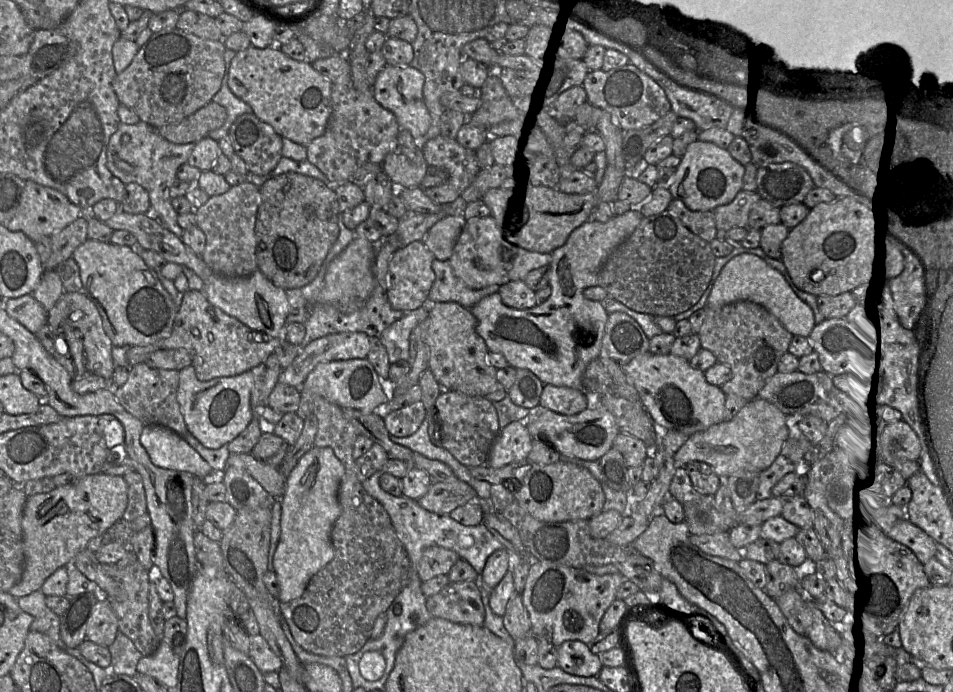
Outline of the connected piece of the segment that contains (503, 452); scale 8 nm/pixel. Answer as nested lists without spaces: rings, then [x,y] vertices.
[[[514,421],[502,428],[497,435],[487,460],[492,468],[526,460],[532,449],[533,437],[524,421]]]

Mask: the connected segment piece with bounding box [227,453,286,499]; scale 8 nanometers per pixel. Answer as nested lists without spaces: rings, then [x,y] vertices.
[[[230,453],[227,465],[243,467],[275,499],[284,494],[286,477],[282,475],[278,468],[256,459],[251,453]]]

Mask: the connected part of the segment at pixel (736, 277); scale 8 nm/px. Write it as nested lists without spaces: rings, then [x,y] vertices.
[[[741,254],[725,264],[709,294],[706,308],[718,308],[736,301],[760,304],[793,336],[808,337],[816,325],[812,309],[795,295],[783,275],[753,254]]]

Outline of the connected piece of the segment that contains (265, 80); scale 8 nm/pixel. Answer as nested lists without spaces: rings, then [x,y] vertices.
[[[277,45],[264,49],[250,46],[237,52],[230,63],[228,86],[236,97],[250,105],[256,117],[269,124],[282,138],[305,147],[325,132],[332,113],[332,82],[316,71],[311,63],[290,58]]]

